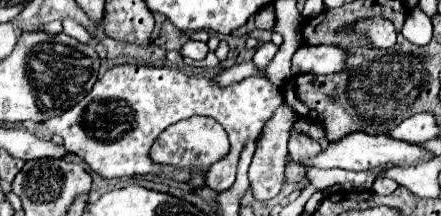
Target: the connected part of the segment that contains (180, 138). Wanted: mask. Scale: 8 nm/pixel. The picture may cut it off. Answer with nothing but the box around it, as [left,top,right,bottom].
[151,116,229,186]

